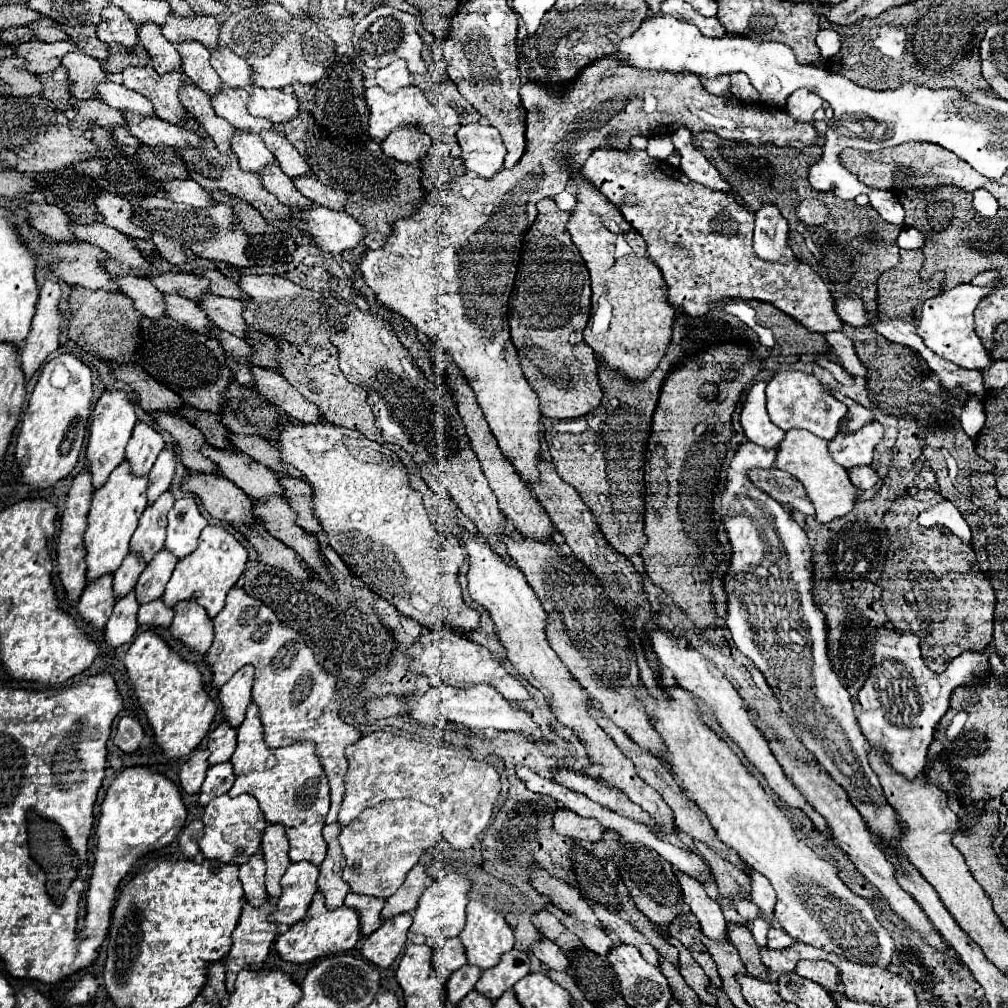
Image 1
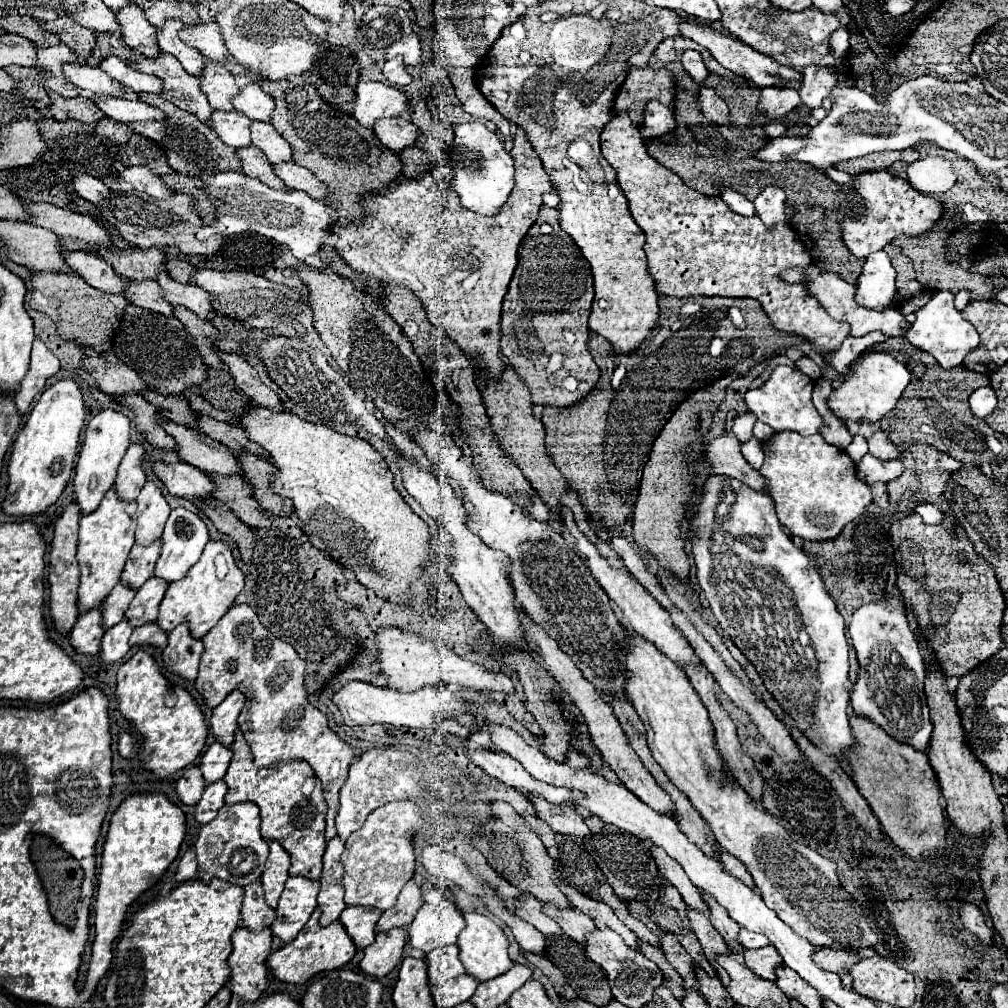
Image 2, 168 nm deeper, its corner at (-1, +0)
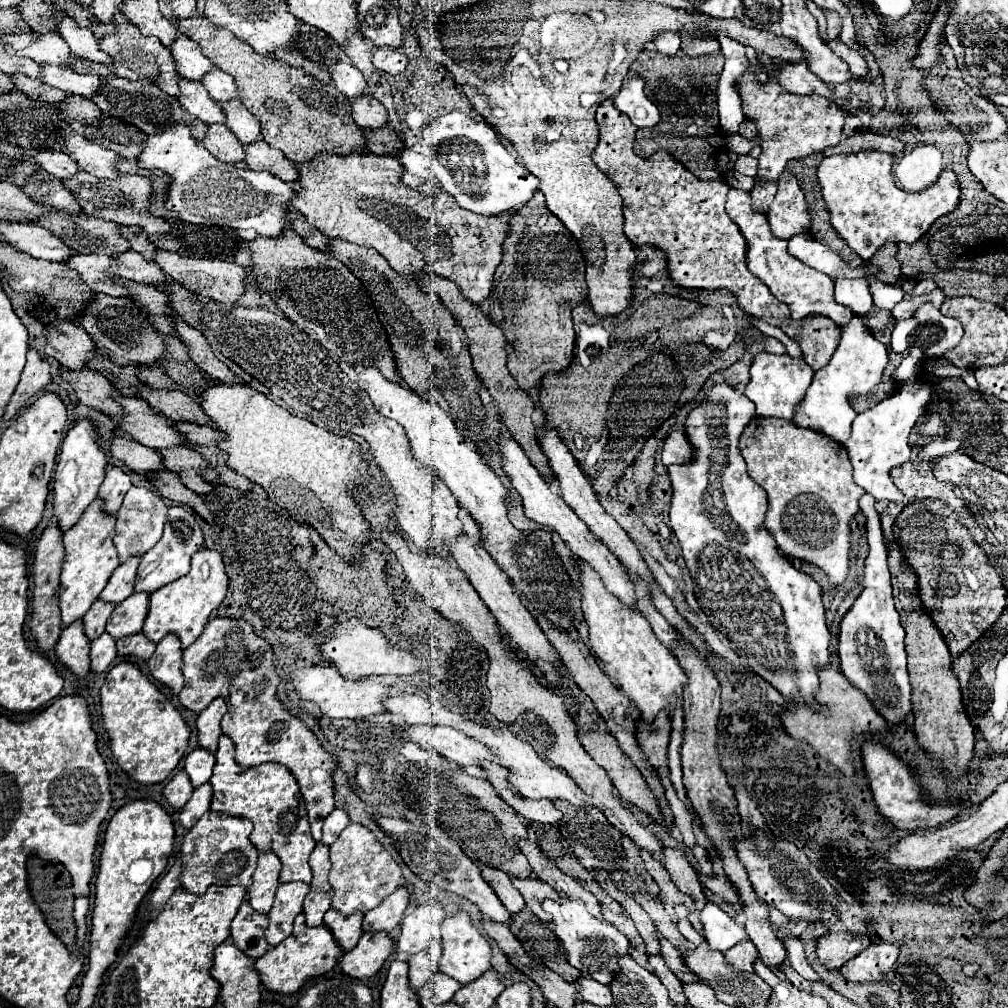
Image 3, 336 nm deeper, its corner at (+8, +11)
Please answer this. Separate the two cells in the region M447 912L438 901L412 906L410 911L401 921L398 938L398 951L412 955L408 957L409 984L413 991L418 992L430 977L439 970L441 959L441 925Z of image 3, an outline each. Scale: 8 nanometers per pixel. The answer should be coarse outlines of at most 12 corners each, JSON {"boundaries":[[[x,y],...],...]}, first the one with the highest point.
{"boundaries":[[[438,901],[412,906],[398,951],[415,955],[441,942],[447,912]],[[441,942],[408,957],[409,984],[418,992],[439,970]]]}

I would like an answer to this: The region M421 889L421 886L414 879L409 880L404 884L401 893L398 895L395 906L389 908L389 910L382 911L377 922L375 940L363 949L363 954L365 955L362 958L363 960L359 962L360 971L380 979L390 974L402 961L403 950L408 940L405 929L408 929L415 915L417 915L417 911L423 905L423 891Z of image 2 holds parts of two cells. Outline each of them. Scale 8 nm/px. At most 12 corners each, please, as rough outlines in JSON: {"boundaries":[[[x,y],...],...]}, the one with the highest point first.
{"boundaries":[[[406,882],[395,906],[382,911],[376,933],[408,929],[423,905],[423,891]],[[401,927],[376,933],[363,949],[360,971],[378,979],[402,961]]]}

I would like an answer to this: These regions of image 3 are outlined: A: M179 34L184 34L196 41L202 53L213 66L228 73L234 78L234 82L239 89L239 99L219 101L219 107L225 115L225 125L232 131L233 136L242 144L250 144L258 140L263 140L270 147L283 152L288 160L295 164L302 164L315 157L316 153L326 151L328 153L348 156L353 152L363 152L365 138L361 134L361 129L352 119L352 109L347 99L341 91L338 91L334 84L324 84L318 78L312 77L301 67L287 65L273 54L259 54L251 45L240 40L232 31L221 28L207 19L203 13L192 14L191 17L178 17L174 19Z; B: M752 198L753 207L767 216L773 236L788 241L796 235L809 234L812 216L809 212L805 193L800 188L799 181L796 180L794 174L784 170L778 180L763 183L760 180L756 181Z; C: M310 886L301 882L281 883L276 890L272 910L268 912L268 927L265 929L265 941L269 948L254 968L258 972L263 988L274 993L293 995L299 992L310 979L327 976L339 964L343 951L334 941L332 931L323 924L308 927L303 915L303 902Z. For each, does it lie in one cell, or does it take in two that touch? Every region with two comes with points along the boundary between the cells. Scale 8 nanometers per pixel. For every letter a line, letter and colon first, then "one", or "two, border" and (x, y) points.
A: two, border (239, 99), (240, 103), (256, 117), (260, 124), (259, 133), (263, 139)
B: two, border (777, 180), (777, 190), (765, 213)
C: two, border (302, 913), (293, 920), (291, 933), (278, 944), (269, 948)

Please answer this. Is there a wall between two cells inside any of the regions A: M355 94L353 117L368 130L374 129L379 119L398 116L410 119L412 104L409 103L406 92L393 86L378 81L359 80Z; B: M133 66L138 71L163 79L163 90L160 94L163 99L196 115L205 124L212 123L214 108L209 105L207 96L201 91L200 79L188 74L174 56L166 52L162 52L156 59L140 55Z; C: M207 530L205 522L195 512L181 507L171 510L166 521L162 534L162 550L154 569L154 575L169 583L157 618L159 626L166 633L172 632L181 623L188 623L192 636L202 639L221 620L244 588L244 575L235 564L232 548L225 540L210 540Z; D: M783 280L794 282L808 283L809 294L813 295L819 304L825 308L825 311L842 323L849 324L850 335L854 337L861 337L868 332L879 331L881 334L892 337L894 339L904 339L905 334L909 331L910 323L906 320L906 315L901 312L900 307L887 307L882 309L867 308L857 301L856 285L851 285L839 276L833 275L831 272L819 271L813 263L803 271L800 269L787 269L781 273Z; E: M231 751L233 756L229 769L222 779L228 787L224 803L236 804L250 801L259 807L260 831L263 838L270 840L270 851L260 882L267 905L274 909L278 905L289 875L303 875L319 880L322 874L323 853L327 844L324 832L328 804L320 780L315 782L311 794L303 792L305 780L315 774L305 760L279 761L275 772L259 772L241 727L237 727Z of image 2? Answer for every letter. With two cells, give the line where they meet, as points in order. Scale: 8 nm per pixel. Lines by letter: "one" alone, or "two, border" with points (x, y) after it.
A: one
B: one
C: two, border (209, 539), (197, 561), (183, 576), (169, 583)
D: one
E: two, border (270, 841), (275, 839), (288, 853), (290, 862), (288, 872), (290, 874)

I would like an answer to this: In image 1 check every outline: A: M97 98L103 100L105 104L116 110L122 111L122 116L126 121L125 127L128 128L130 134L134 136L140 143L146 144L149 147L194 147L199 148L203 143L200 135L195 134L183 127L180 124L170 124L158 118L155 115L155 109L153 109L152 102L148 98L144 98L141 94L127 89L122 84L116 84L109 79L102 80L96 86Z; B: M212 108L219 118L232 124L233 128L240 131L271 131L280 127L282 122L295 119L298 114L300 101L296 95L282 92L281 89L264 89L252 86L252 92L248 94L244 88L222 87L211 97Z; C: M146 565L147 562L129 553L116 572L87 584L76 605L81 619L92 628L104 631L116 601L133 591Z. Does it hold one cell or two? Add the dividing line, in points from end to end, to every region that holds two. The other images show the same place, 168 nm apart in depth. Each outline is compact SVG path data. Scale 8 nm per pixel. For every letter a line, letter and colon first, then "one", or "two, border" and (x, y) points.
A: two, border (122, 111), (132, 110), (144, 115), (154, 115)
B: two, border (250, 94), (246, 102), (247, 111), (251, 115), (270, 120), (276, 127)
C: two, border (113, 573), (112, 592), (116, 600)

